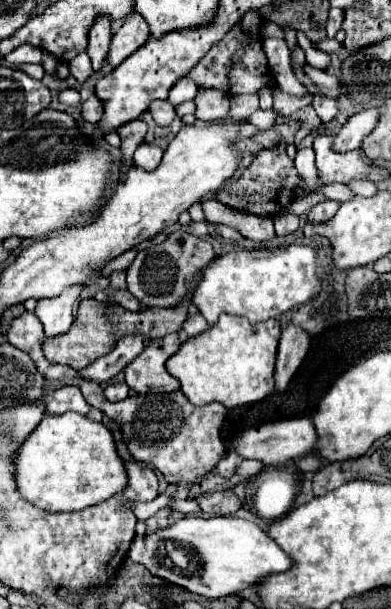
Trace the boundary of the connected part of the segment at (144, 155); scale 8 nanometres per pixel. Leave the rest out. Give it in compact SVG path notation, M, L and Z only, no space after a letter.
M141 143L133 155L133 161L137 167L143 167L147 171L155 169L161 163L163 157L163 149L159 145L151 145L151 143Z

